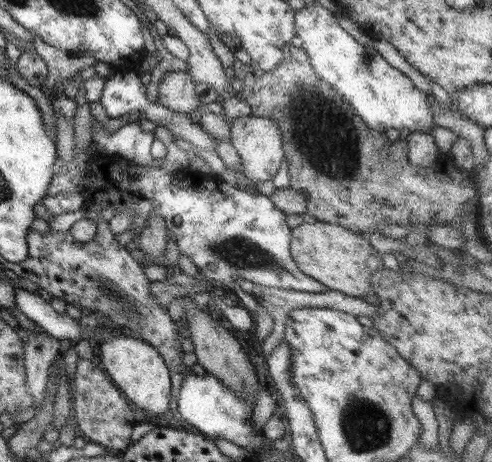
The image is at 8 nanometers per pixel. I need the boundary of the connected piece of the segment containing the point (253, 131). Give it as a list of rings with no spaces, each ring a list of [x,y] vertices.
[[[250,114],[231,119],[229,126],[231,127],[229,141],[241,158],[241,172],[247,180],[250,180],[250,184],[272,180],[278,172],[282,160],[285,160],[283,136],[278,123]]]

